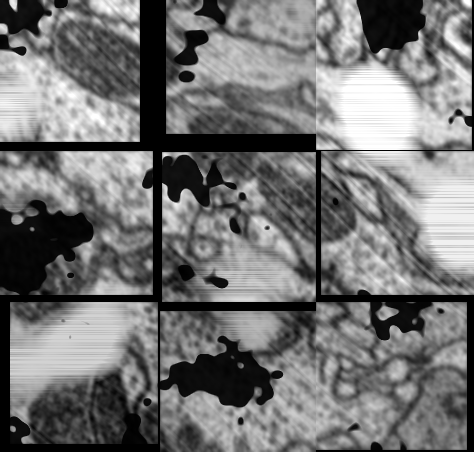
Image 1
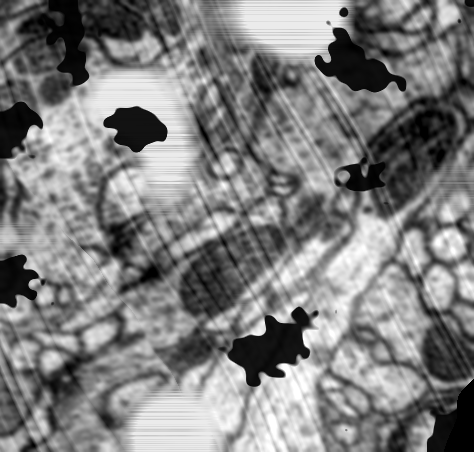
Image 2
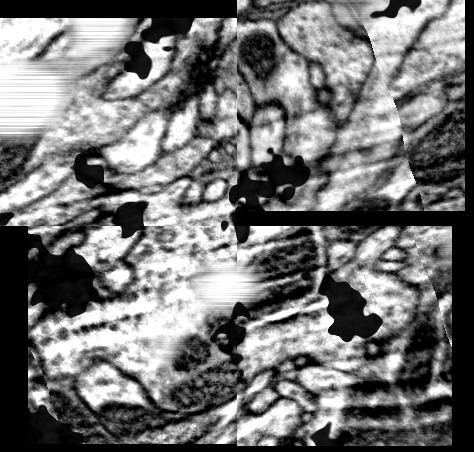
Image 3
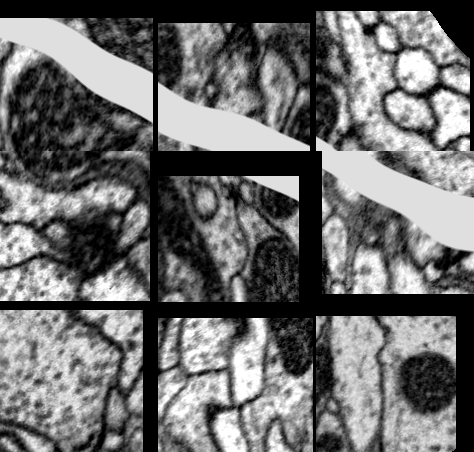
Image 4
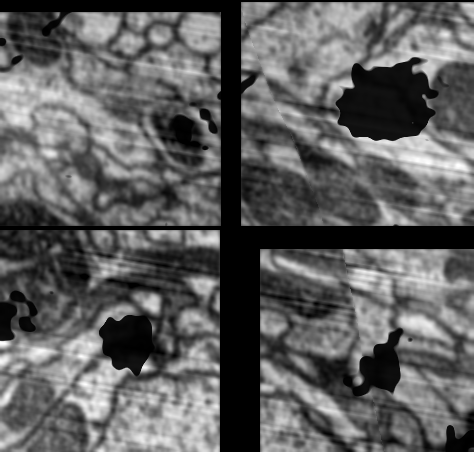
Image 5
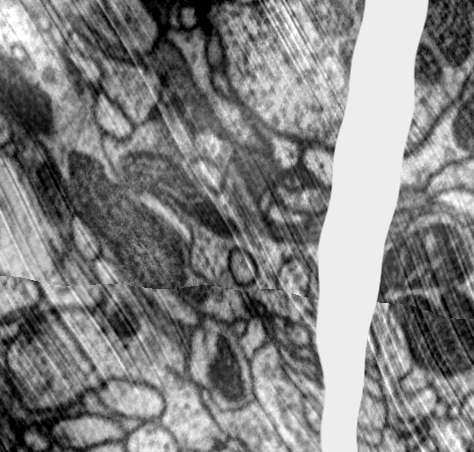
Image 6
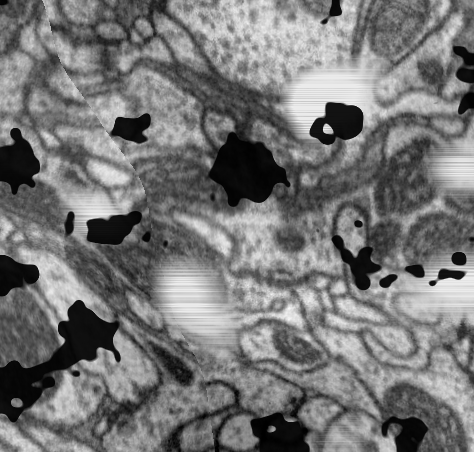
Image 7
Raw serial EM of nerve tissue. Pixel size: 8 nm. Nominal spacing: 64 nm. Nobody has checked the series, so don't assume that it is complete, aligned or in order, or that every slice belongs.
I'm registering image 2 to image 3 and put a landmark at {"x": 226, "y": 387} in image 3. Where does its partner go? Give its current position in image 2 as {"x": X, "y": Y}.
{"x": 31, "y": 48}

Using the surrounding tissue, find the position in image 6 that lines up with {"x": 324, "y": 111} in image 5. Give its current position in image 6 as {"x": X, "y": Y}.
{"x": 76, "y": 275}

